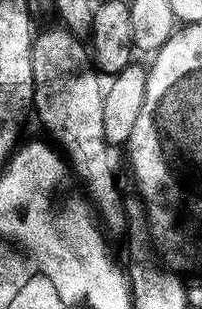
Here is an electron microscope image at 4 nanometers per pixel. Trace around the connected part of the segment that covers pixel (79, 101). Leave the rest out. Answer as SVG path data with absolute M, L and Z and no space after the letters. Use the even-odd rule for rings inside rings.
M65 28L57 29L46 30L43 34L41 31L34 39L32 72L36 118L46 125L47 132L51 134L49 137L65 152L75 175L82 178L88 190L87 197L97 210L101 223L108 230L123 233L129 227L126 200L122 198L118 182L124 156L119 147L109 142L105 132L104 78L98 73L87 43L75 38Z

